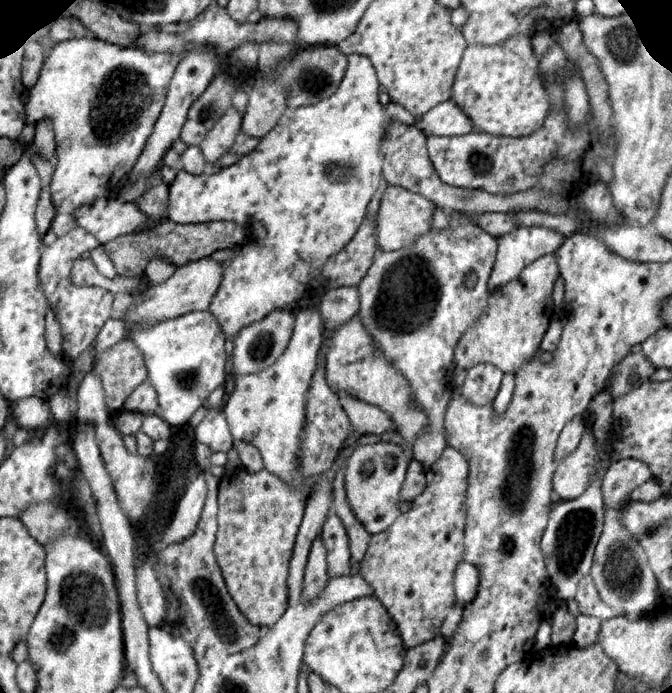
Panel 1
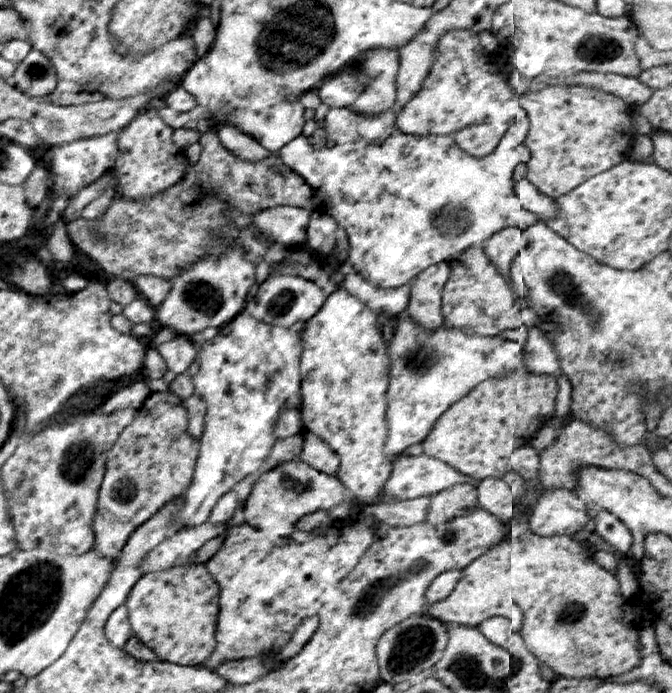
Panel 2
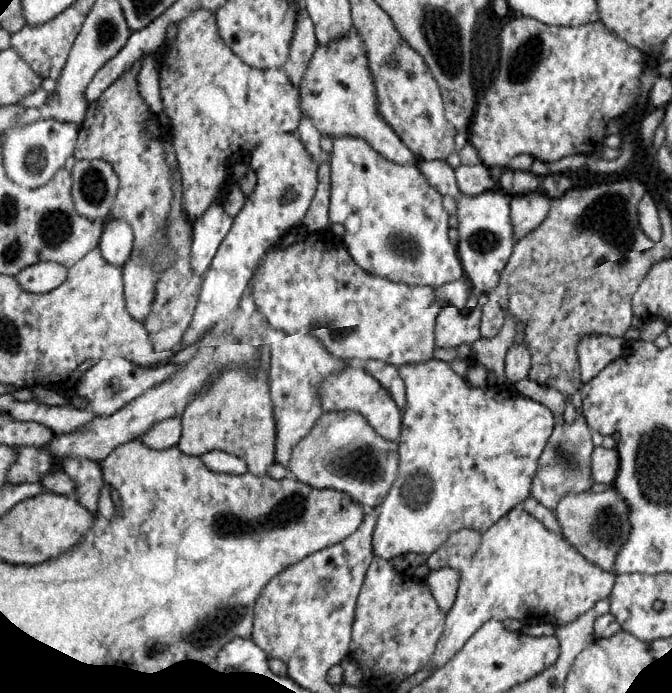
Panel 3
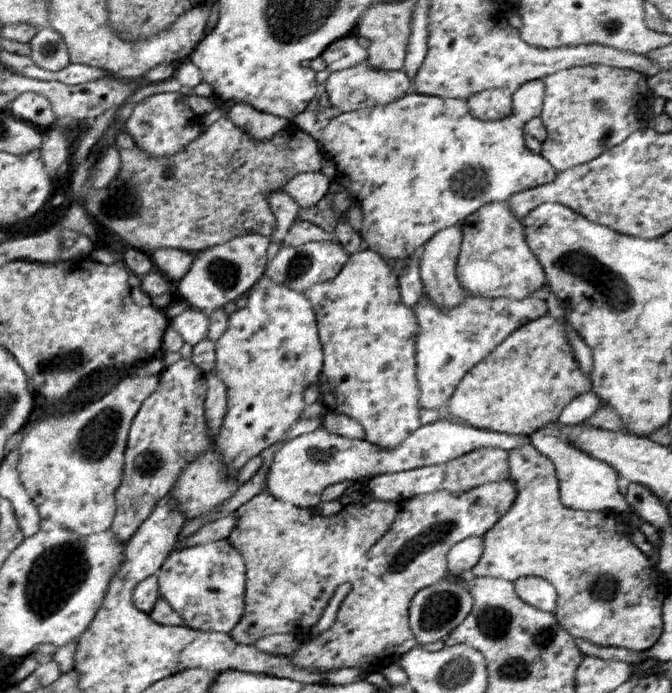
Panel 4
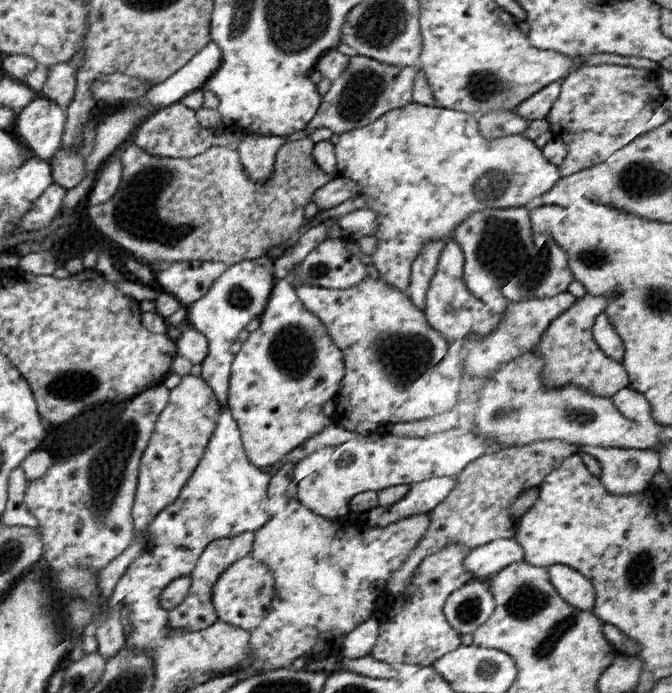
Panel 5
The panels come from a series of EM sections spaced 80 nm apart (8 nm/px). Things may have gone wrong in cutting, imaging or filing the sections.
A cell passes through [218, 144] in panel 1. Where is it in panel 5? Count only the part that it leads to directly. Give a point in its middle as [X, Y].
[385, 26]

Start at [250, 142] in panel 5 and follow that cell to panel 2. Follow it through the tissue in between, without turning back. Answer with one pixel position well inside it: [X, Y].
[245, 148]

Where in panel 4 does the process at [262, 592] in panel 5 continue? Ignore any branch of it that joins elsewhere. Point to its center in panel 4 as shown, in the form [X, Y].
[206, 583]

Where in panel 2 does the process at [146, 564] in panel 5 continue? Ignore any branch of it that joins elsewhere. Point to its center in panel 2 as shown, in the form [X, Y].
[94, 682]

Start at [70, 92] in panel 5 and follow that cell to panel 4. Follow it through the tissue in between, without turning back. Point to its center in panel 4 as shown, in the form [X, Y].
[49, 50]

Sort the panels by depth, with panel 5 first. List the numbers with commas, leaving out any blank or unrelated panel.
5, 3, 4, 2, 1

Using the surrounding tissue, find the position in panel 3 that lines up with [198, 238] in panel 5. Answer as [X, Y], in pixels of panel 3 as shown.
[552, 249]

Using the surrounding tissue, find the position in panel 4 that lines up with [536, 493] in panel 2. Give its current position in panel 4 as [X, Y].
[562, 471]

